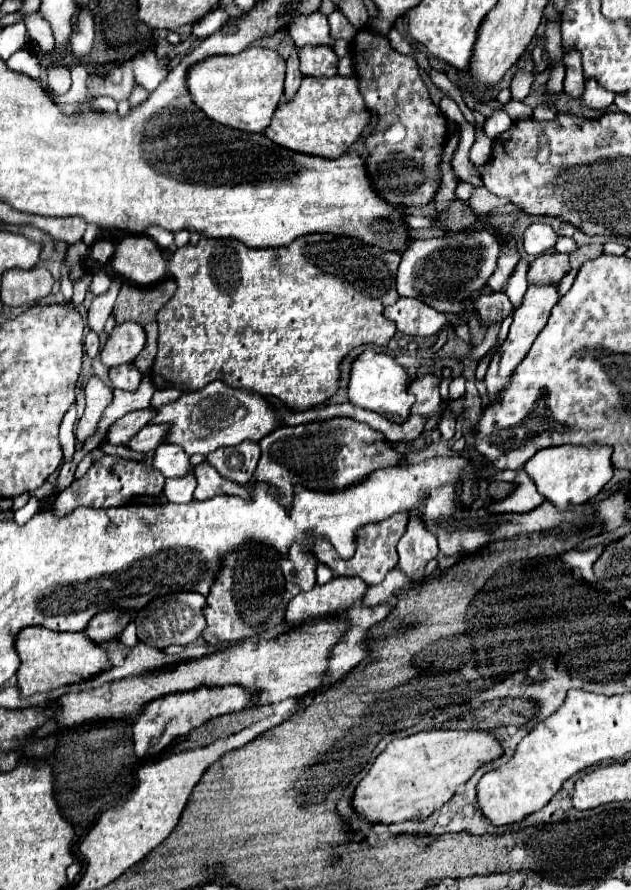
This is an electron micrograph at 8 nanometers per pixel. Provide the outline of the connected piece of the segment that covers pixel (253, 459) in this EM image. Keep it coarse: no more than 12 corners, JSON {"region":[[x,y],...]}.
{"region":[[259,444],[223,446],[207,462],[231,482],[247,484]]}

